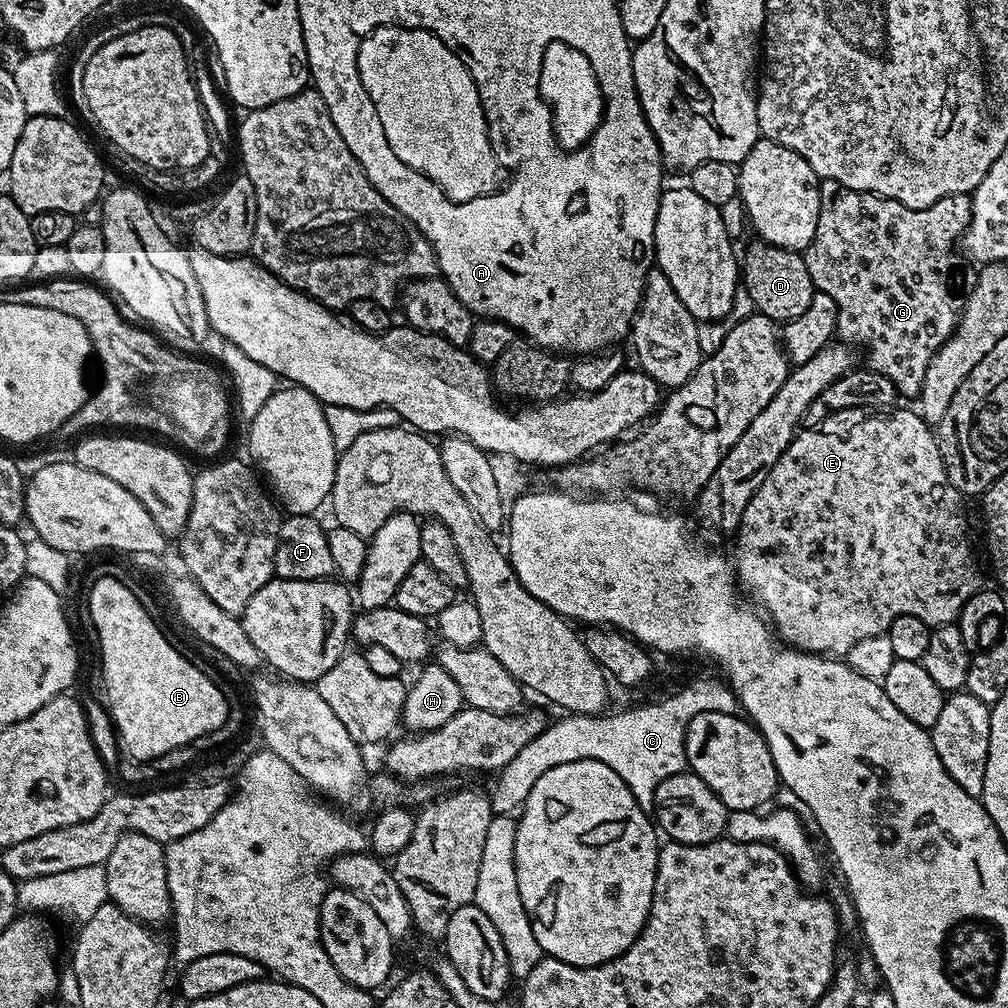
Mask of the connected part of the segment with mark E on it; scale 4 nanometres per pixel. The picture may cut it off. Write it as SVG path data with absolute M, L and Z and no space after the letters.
M894 410L885 411L885 416L868 414L865 420L850 425L845 432L822 432L824 430L819 427L805 427L797 431L782 458L774 462L774 470L766 474L766 482L762 482L754 498L750 498L740 519L740 526L734 533L734 575L743 595L753 605L763 609L767 619L774 625L777 637L787 647L796 648L799 652L847 654L854 645L862 642L862 638L887 633L892 620L899 616L917 616L923 624L929 626L956 624L969 598L975 592L981 591L980 568L976 565L975 554L972 553L972 540L968 537L968 516L964 513L966 500L946 474L933 425L926 423L920 417L919 411L892 411Z

